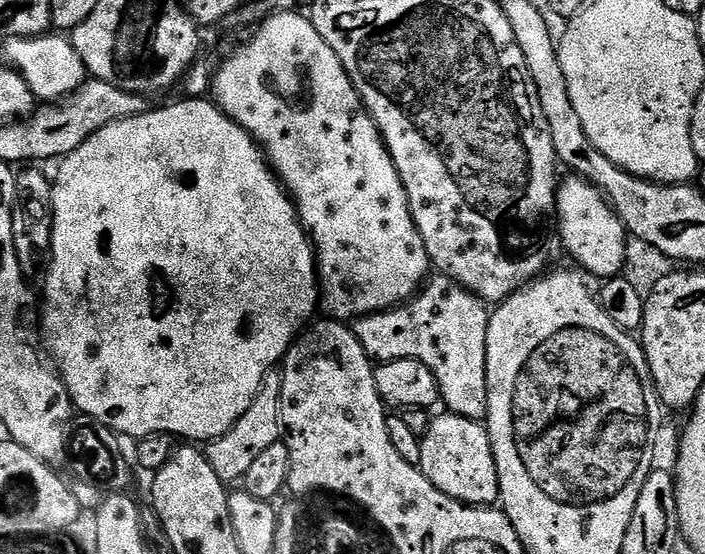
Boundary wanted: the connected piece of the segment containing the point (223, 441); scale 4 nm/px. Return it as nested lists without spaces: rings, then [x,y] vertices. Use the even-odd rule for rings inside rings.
[[[273,370],[266,374],[254,402],[250,402],[250,410],[238,418],[238,422],[226,434],[211,441],[207,445],[206,455],[210,466],[214,466],[214,474],[224,481],[225,485],[243,481],[246,470],[264,453],[269,446],[274,446],[281,439],[280,435],[280,395],[282,394],[282,378],[280,372]]]

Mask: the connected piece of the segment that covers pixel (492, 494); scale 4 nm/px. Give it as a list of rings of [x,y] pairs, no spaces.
[[[443,414],[431,421],[428,431],[424,433],[421,444],[421,462],[419,469],[425,478],[442,494],[454,498],[463,504],[474,504],[478,508],[487,508],[495,505],[500,498],[500,483],[498,482],[498,470],[492,453],[492,443],[488,437],[487,427],[479,420],[462,418],[451,414]]]

